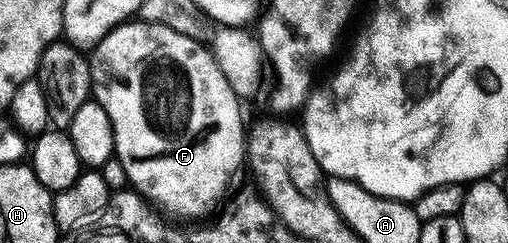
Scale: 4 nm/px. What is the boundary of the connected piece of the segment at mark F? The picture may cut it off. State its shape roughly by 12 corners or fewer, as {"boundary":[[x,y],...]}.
{"boundary":[[138,20],[88,56],[129,187],[202,216],[248,156],[201,39]]}

